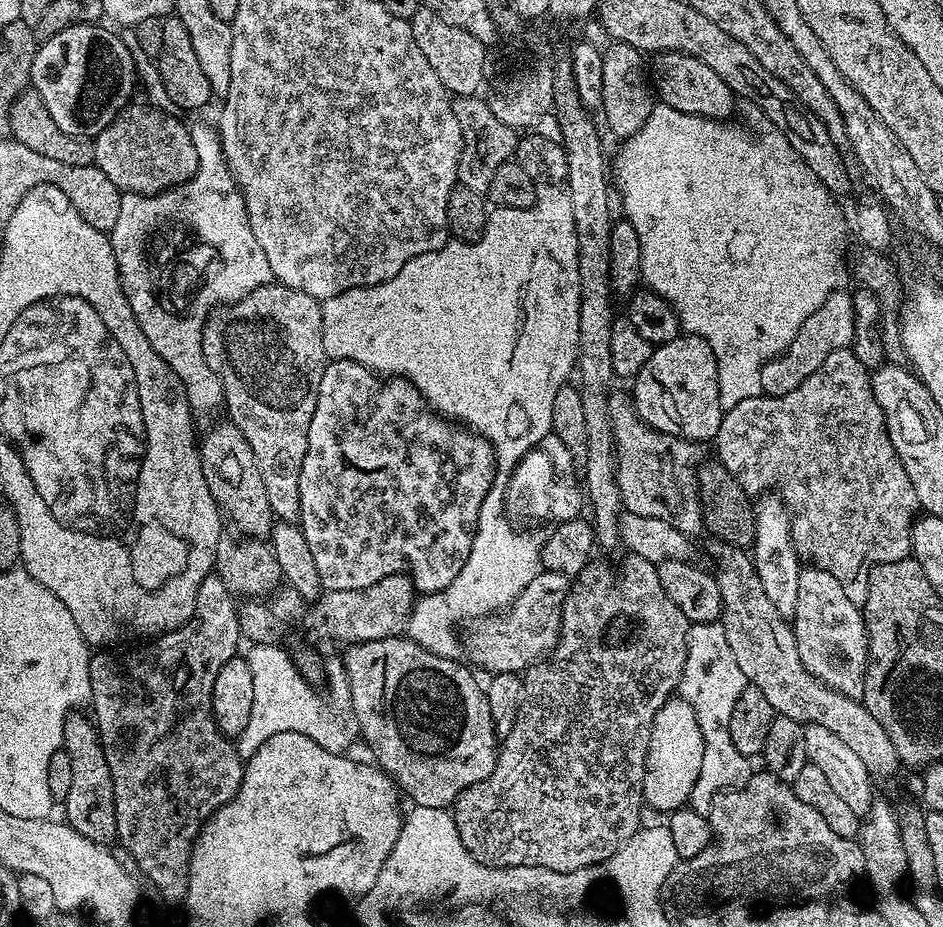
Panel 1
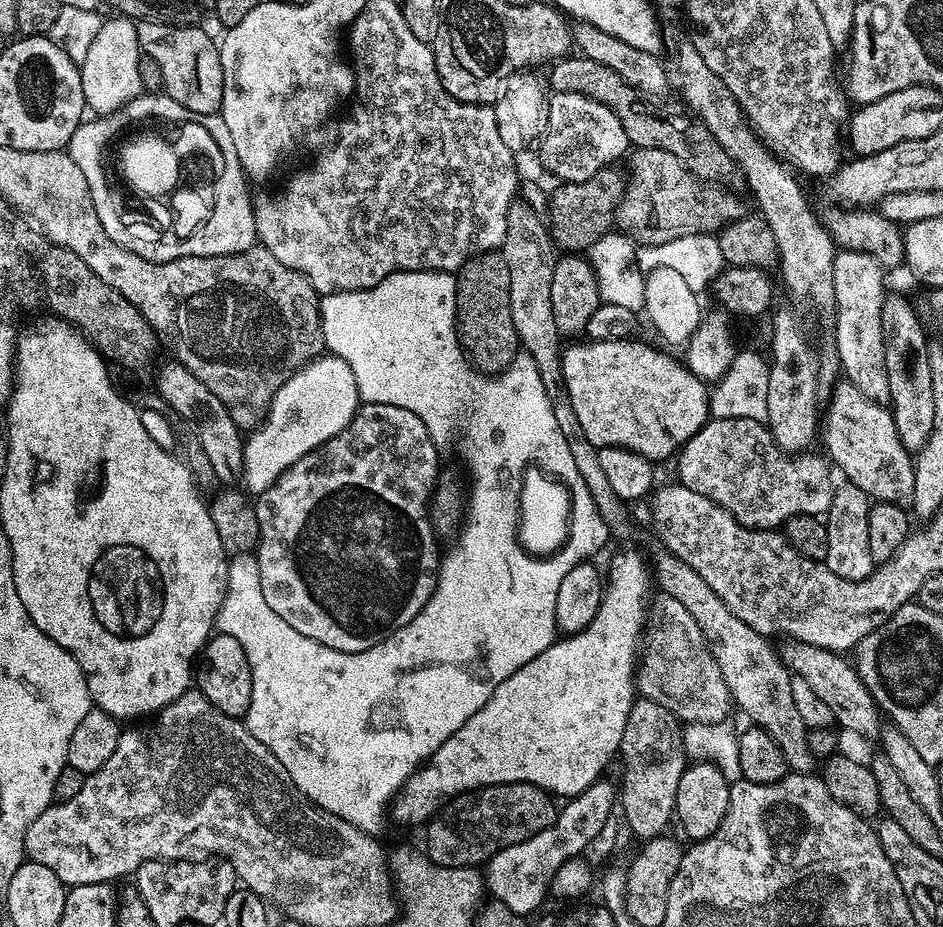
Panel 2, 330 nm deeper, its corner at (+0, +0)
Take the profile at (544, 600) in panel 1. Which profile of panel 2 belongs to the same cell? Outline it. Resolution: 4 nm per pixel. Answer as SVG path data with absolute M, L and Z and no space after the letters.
M657 596L647 605L646 635L649 648L638 662L634 686L643 698L672 711L684 724L716 724L727 719L732 701L727 684L716 660L706 649L698 624L682 602L671 597Z

